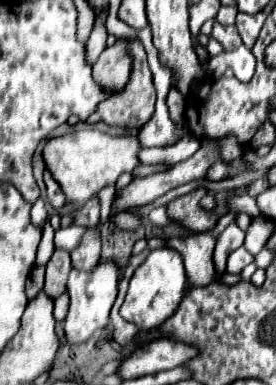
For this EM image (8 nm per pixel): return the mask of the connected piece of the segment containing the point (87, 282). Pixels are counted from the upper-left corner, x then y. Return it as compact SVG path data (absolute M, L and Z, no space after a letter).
M113 261L99 263L95 271L79 271L73 269L67 281L67 291L71 297L69 313L65 317L65 333L71 345L87 341L97 329L107 325L109 311L117 297L117 265Z

